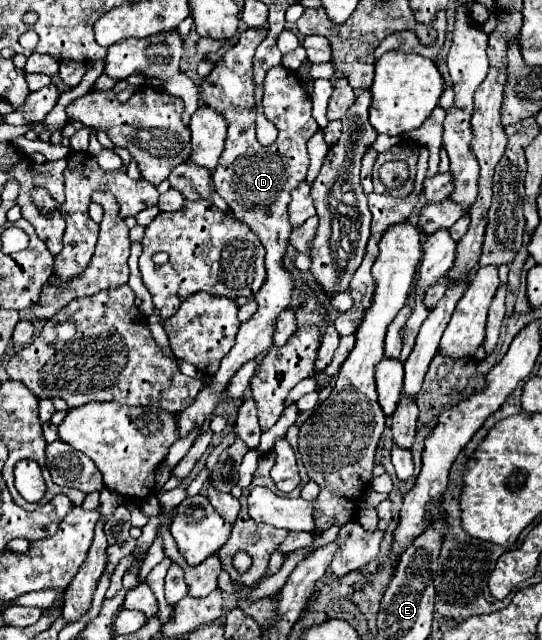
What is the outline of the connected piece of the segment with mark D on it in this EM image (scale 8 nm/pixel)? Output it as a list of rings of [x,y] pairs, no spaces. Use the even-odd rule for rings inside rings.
[[[246,29],[240,33],[238,41],[220,57],[204,83],[200,85],[202,101],[206,107],[218,111],[228,121],[228,139],[226,149],[220,157],[220,163],[212,175],[214,187],[218,195],[230,205],[234,217],[246,223],[260,239],[266,249],[266,281],[260,291],[254,295],[258,303],[256,313],[240,325],[236,335],[236,343],[232,351],[222,359],[220,369],[212,375],[212,381],[198,393],[196,401],[176,415],[178,419],[178,435],[188,437],[192,431],[200,431],[202,425],[212,417],[214,409],[218,407],[220,399],[224,397],[224,389],[232,375],[250,359],[256,359],[260,353],[272,349],[272,335],[276,327],[276,315],[284,311],[294,293],[294,277],[284,269],[284,255],[290,239],[290,223],[288,223],[288,199],[292,199],[292,191],[306,179],[308,171],[308,153],[306,141],[320,129],[318,123],[312,119],[312,101],[304,91],[300,77],[278,65],[266,73],[264,79],[264,95],[262,107],[264,115],[278,127],[276,143],[264,147],[258,143],[254,133],[254,119],[256,119],[256,103],[254,103],[254,85],[250,77],[252,57],[256,47],[266,37],[264,29]]]

